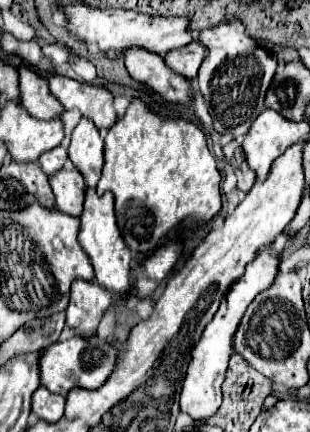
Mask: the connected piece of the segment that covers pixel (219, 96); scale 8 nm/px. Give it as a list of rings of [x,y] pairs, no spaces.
[[[238,21],[204,29],[200,31],[198,41],[208,49],[206,61],[202,61],[202,67],[198,73],[198,83],[210,107],[214,129],[218,133],[228,133],[234,139],[242,139],[248,133],[252,121],[266,109],[264,99],[274,79],[278,61],[270,51],[258,47]]]

